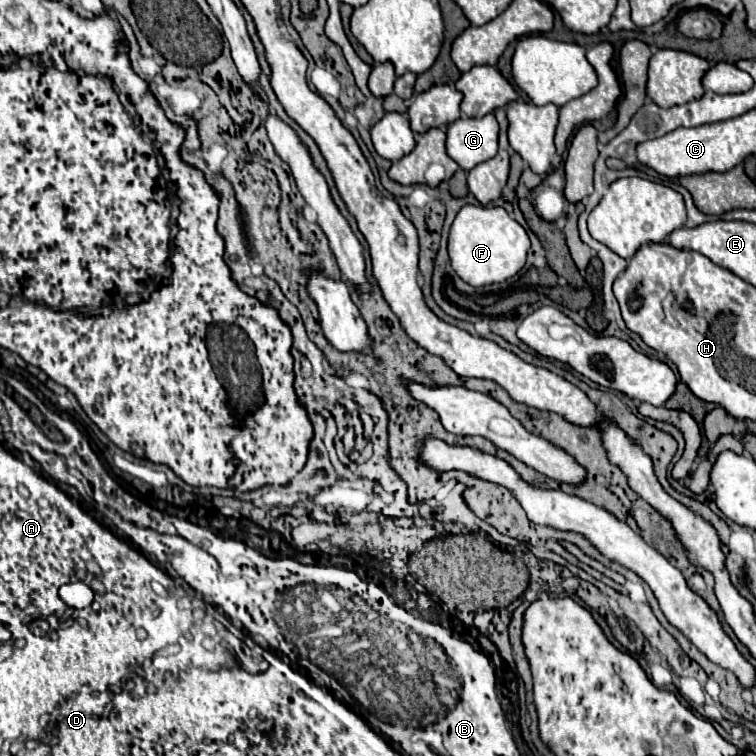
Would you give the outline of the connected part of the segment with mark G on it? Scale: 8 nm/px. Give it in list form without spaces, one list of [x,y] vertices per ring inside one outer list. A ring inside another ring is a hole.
[[[494,114],[482,118],[458,118],[446,130],[446,150],[466,172],[490,160],[498,150],[498,122]]]

